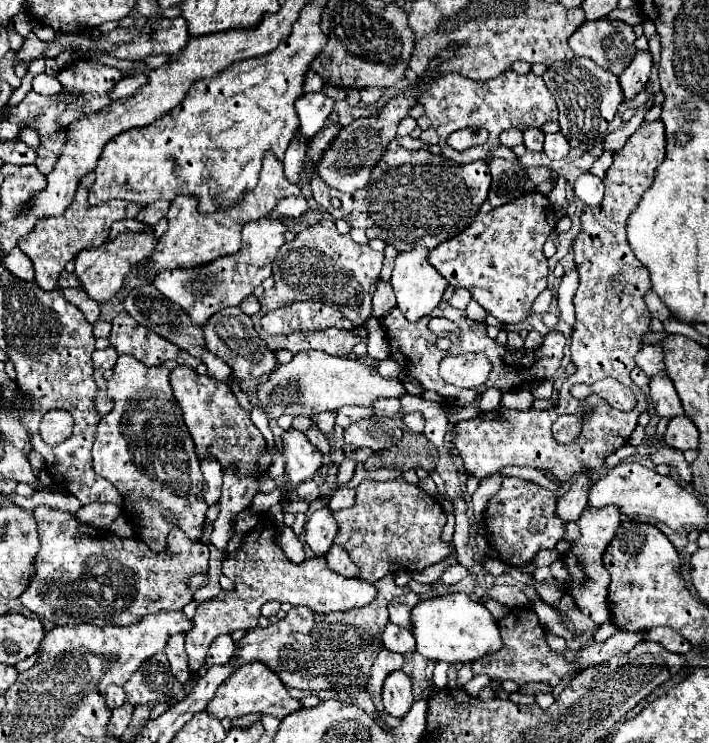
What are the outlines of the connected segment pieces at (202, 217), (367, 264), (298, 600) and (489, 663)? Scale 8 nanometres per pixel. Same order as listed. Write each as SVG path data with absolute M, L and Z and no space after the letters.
M267 151L263 157L263 169L261 169L261 179L257 187L253 191L247 191L245 197L239 199L239 203L235 203L231 209L215 211L215 213L199 213L197 211L199 199L189 197L189 195L179 195L179 199L171 201L171 209L167 213L169 229L163 233L153 255L149 257L153 265L147 265L147 269L151 269L151 275L155 275L165 269L199 267L217 257L233 255L241 249L241 227L245 223L269 215L269 211L279 203L279 199L285 199L289 195L299 195L299 193L301 193L299 185L293 185L287 179L283 171L283 163L275 159L271 151Z
M323 219L303 229L291 243L285 243L279 253L281 261L273 265L275 287L263 293L263 297L259 299L261 311L253 315L255 330L271 351L275 351L275 337L265 335L261 327L261 317L273 309L281 309L295 301L329 303L331 307L339 309L347 319L351 319L355 327L365 325L371 315L371 297L379 281L383 253L373 251L367 245L357 245L351 235L337 233L335 221L331 219Z
M261 517L261 521L243 537L241 547L223 559L223 575L227 575L237 589L231 593L221 591L217 597L197 605L197 613L191 619L193 627L185 635L191 673L197 673L197 669L205 665L205 655L209 651L209 645L217 635L233 633L235 629L243 631L253 629L259 619L259 609L267 601L307 605L313 611L329 613L329 611L347 611L353 607L363 607L371 603L377 595L371 583L361 579L341 577L339 573L331 571L325 565L325 559L311 557L301 563L289 561L277 543L277 525L269 517Z
M513 609L509 611L501 621L499 621L499 631L503 639L503 647L491 655L485 655L483 659L475 659L471 663L471 669L475 675L489 675L495 681L515 681L517 685L525 683L537 683L545 681L549 685L557 685L561 679L567 679L571 671L581 671L591 665L607 663L615 655L625 655L629 653L643 637L645 633L631 633L631 631L615 631L605 643L593 643L589 649L579 649L579 651L563 651L563 653L553 653L545 641L545 629L541 629L537 613L529 609Z

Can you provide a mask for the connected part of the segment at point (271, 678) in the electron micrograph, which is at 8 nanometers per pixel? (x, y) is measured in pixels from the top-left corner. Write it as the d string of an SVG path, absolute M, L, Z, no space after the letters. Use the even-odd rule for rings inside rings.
M259 661L241 665L229 679L225 679L215 693L215 699L211 699L211 703L207 707L209 715L215 715L215 719L219 719L219 721L225 717L235 719L235 717L243 717L249 713L269 713L277 719L283 719L285 715L289 715L297 709L301 709L301 701L293 699L287 693L281 679L275 677L275 673Z

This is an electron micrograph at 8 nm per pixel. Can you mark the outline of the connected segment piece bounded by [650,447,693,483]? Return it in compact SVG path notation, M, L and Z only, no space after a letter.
M666 447L652 454L650 460L655 466L659 464L674 466L677 469L677 473L684 481L692 483L693 476L689 464L685 461L682 451L676 451Z

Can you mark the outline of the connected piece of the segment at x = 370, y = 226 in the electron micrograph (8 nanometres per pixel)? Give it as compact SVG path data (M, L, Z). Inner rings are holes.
M397 139L389 143L383 159L373 169L367 187L351 195L329 187L319 175L313 175L311 179L315 201L335 219L345 219L351 227L363 229L369 239L381 239L397 251L409 251L417 245L435 249L443 241L459 235L479 213L479 205L487 199L489 185L491 175L485 161L447 165L429 151L407 151ZM331 197L339 197L343 207L333 209Z

